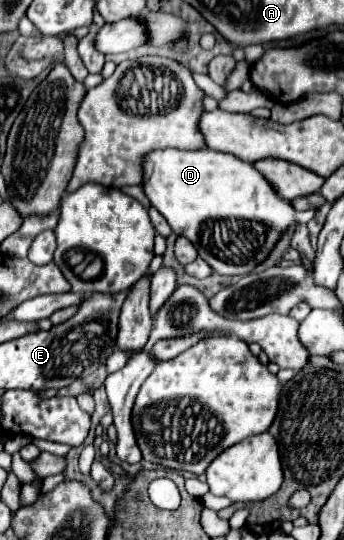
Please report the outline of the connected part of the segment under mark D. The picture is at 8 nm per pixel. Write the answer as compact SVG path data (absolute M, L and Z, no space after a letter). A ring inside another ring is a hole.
M165 149L149 153L145 161L145 193L151 205L157 207L159 213L169 221L173 231L187 237L195 245L201 259L205 259L215 273L229 277L249 275L269 257L269 253L289 227L307 223L315 215L315 211L295 211L295 207L277 193L277 189L253 167L253 163L211 149Z

